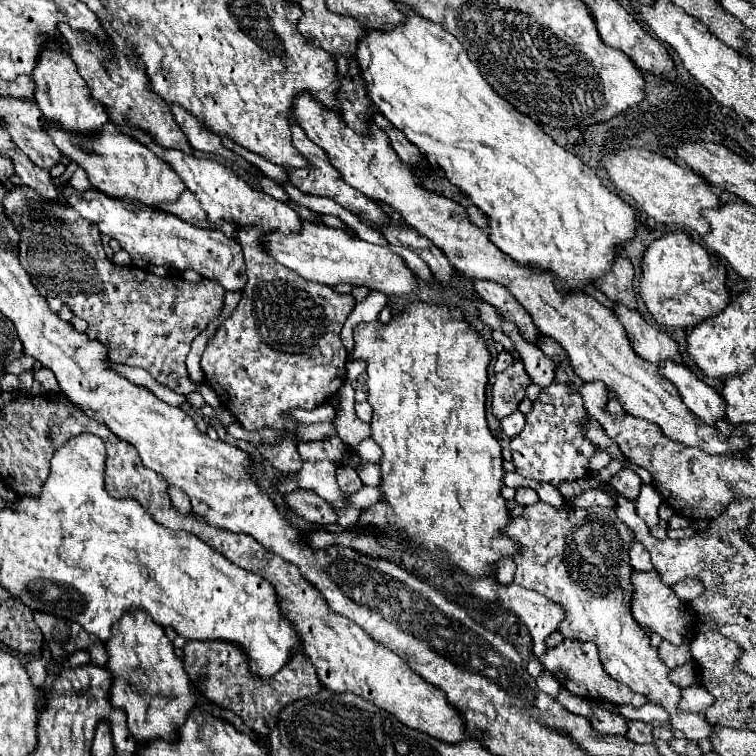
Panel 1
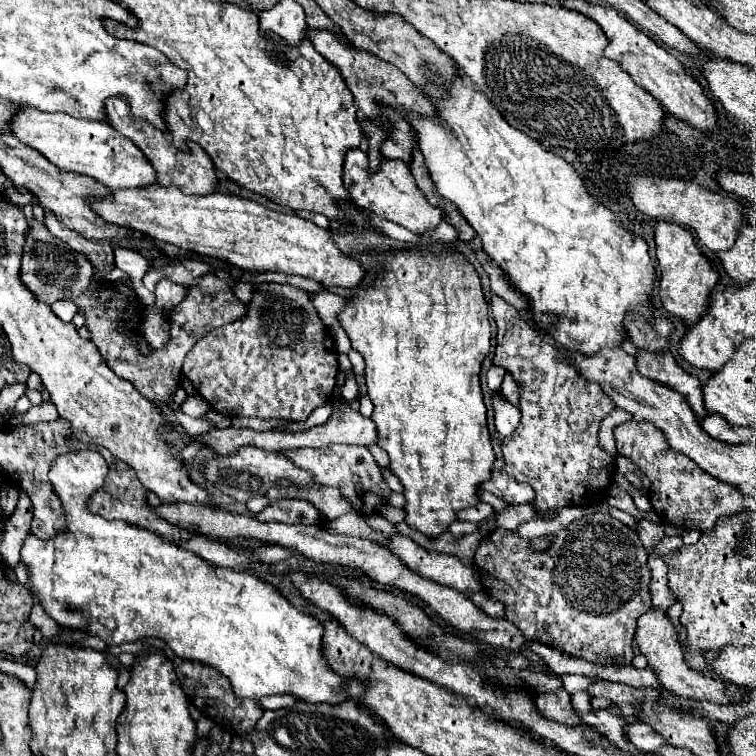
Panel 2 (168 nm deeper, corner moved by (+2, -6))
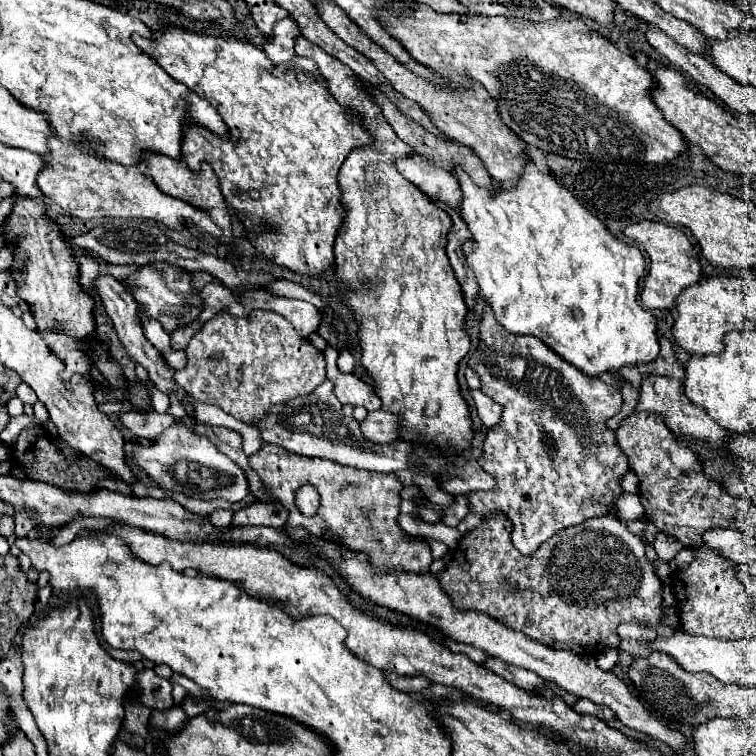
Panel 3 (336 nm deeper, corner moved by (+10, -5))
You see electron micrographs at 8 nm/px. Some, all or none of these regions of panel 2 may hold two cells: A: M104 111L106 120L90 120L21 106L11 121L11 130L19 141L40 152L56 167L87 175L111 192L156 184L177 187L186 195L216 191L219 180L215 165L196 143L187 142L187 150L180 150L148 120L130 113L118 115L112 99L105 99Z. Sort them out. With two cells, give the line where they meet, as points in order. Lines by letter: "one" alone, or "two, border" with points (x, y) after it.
A: two, border (106, 119), (117, 132), (127, 136), (139, 148), (155, 170), (158, 183)

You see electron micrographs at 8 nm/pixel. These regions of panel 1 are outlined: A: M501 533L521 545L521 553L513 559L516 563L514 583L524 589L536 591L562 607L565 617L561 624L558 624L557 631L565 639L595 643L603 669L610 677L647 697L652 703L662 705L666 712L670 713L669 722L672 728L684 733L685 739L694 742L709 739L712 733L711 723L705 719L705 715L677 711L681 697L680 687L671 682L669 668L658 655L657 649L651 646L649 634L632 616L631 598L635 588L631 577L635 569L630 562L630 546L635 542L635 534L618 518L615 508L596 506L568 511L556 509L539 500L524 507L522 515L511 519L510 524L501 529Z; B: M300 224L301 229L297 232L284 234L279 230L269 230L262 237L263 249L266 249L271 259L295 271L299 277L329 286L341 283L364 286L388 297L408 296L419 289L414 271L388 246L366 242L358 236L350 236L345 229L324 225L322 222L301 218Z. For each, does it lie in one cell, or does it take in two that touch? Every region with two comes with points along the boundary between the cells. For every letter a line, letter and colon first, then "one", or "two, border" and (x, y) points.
A: one
B: one

